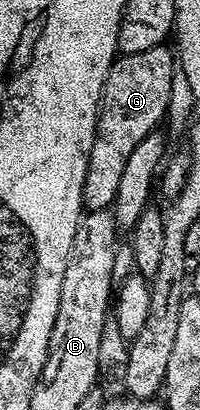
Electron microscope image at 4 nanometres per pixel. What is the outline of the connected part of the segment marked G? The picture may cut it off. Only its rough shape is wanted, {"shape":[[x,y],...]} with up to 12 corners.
{"shape":[[168,44],[114,60],[83,183],[112,206],[131,151],[166,120]]}

